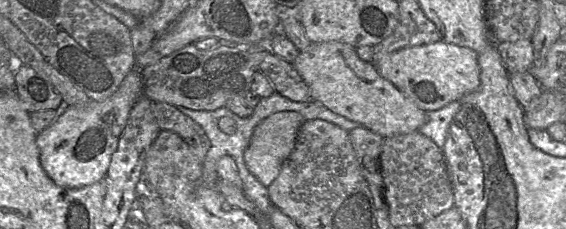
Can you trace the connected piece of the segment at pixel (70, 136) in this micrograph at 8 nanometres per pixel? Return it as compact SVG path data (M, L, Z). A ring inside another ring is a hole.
M134 67L116 92L105 101L90 101L84 106L67 106L53 124L37 134L36 145L41 166L56 185L77 189L104 179L126 126L129 112L144 95L142 69Z

